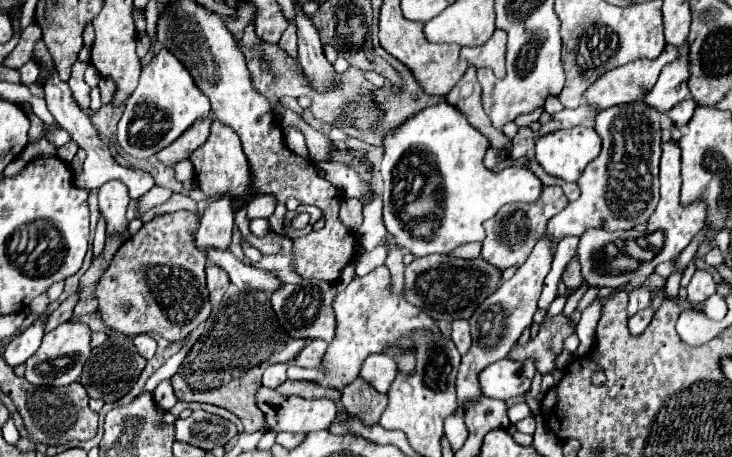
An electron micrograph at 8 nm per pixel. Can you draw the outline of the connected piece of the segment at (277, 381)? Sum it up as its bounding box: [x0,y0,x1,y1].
[262,362,288,388]

